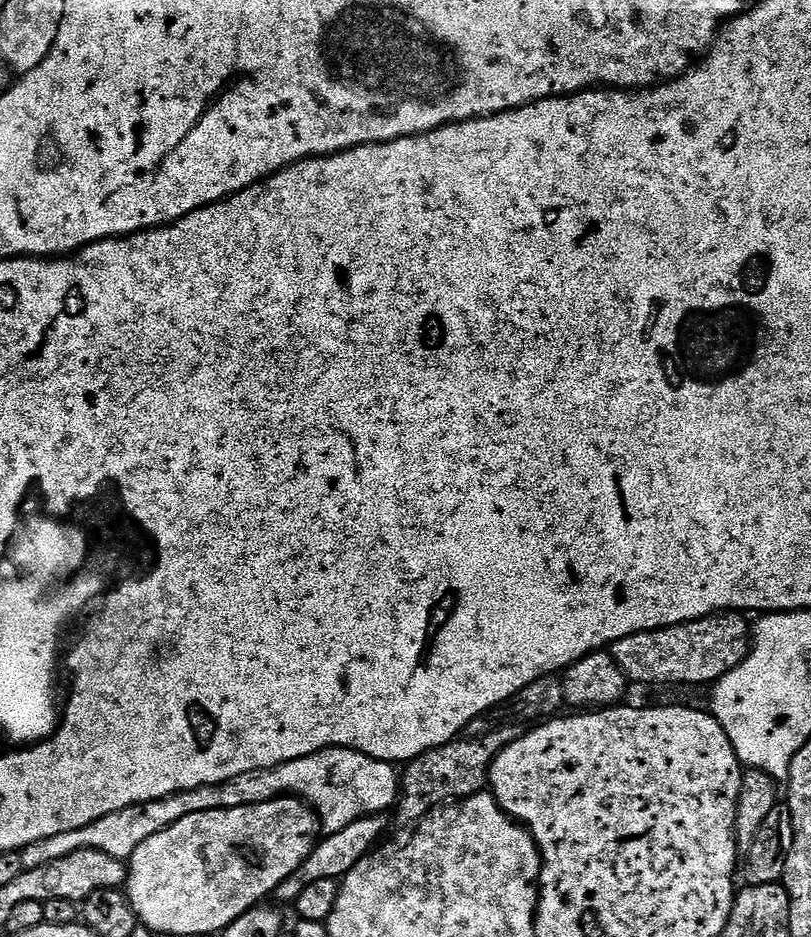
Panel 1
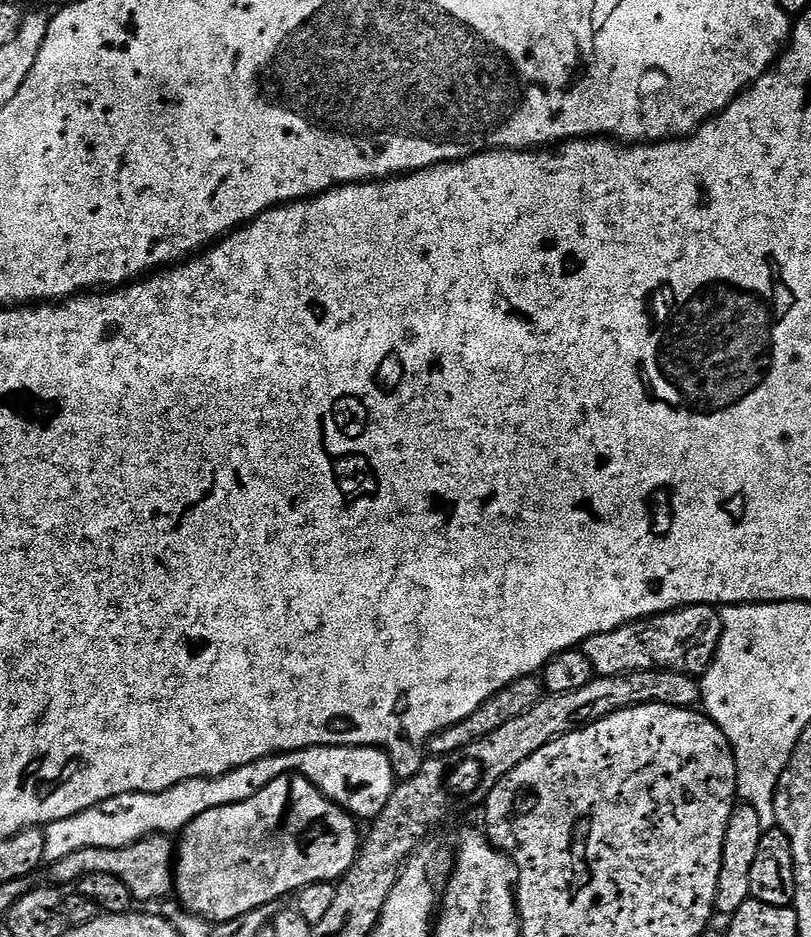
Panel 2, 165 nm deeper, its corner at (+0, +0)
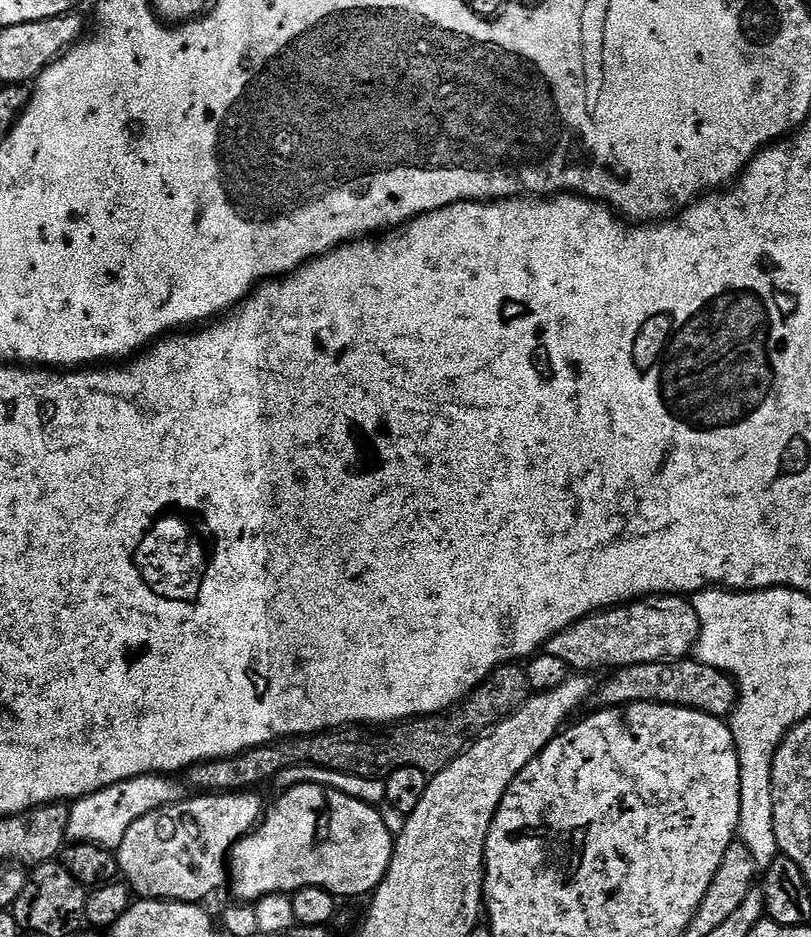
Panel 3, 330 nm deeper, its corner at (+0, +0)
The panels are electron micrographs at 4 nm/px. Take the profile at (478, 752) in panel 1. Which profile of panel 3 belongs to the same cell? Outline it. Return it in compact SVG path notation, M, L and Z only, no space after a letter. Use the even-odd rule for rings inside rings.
M699 658L642 662L617 669L604 685L597 687L594 700L601 709L622 708L630 704L680 704L712 716L727 717L736 707L738 684L722 668L704 664Z

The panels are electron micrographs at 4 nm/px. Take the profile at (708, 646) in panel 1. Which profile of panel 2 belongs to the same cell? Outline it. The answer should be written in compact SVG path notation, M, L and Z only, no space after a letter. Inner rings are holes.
M695 604L664 612L646 620L635 620L613 632L585 640L582 651L590 658L596 676L617 676L623 672L645 672L651 668L669 668L699 677L712 665L720 645L720 612L710 604Z

